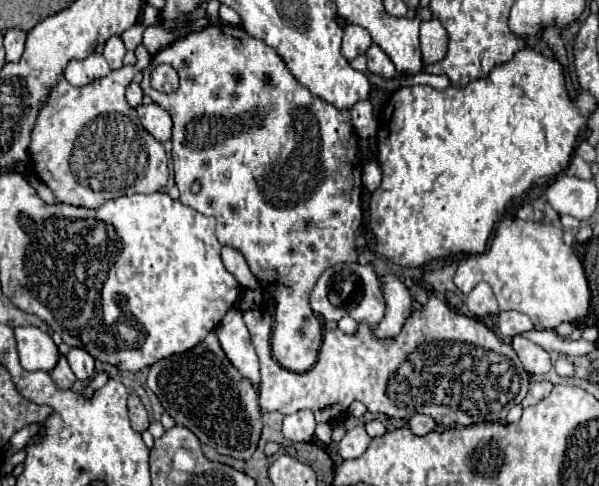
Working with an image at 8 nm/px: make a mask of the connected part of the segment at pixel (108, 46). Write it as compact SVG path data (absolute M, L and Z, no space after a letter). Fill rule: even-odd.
M113 35L113 37L105 43L103 57L107 59L107 63L109 63L109 67L111 67L111 69L121 69L121 67L123 67L125 51L127 51L127 49L125 49L123 41L121 41L117 35Z

